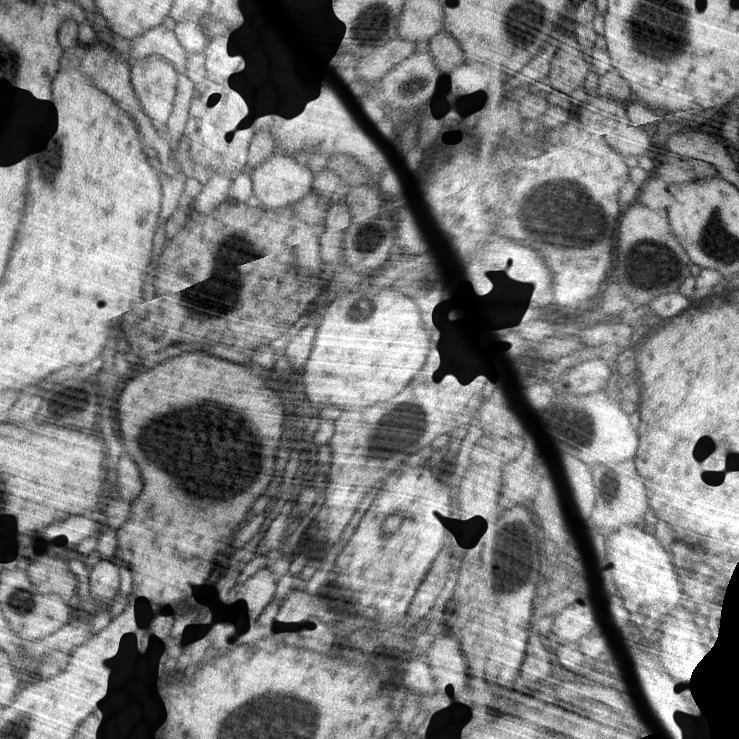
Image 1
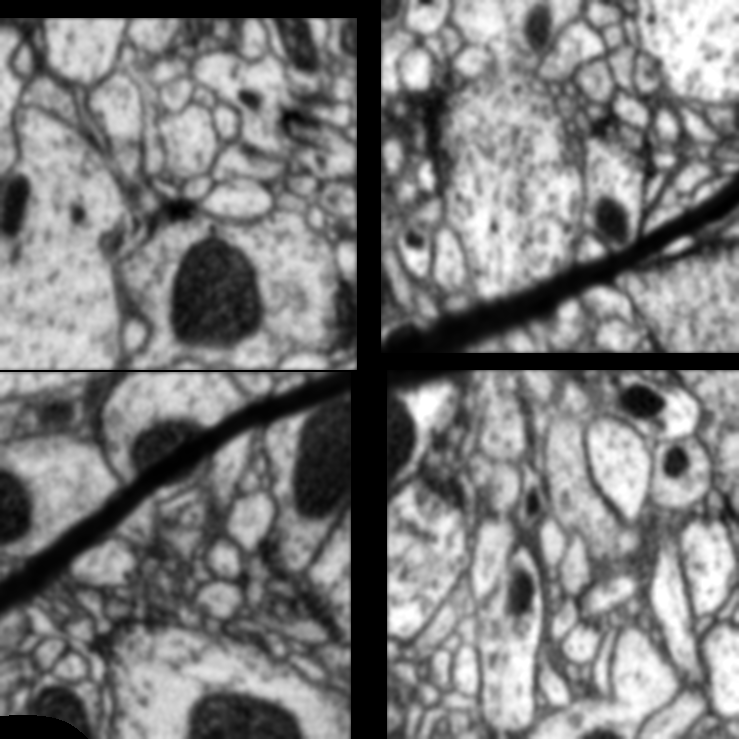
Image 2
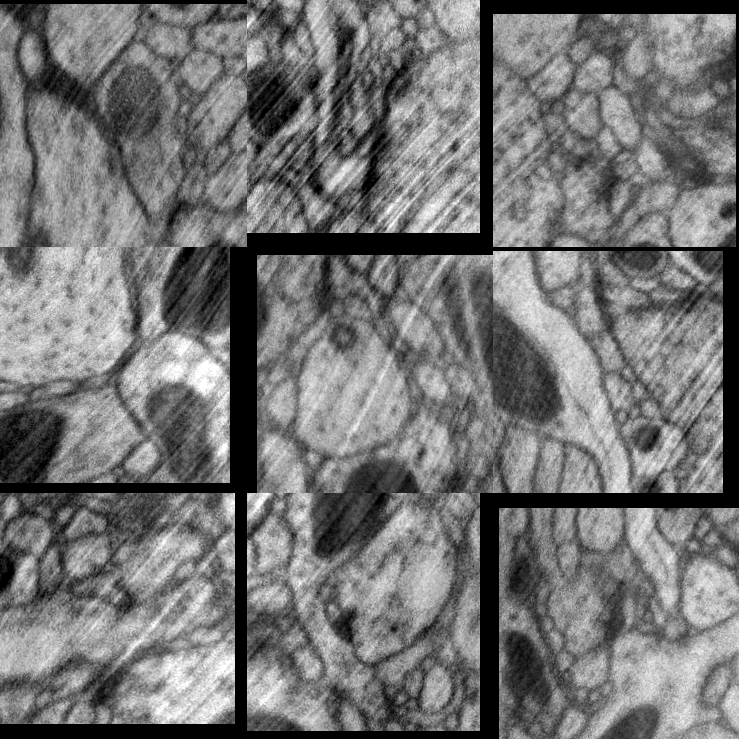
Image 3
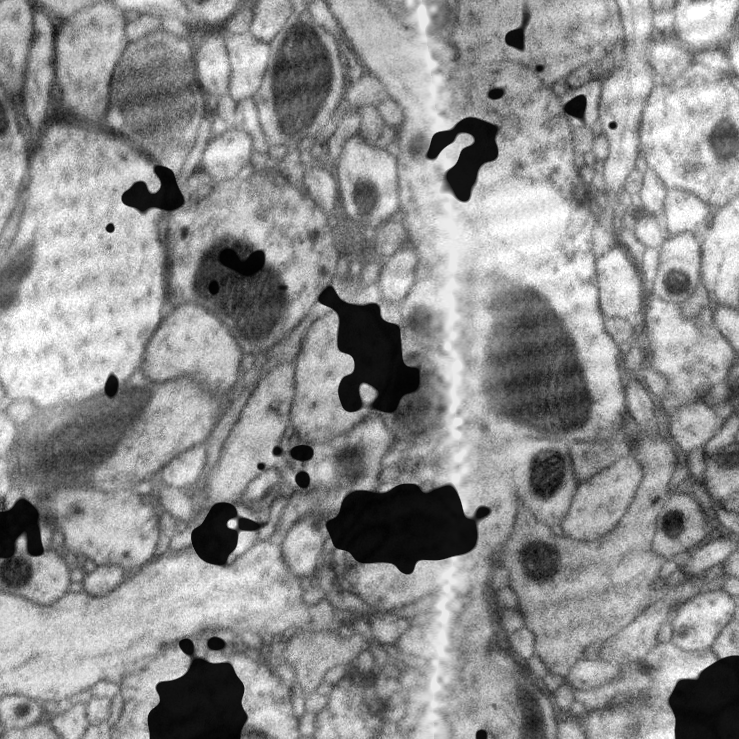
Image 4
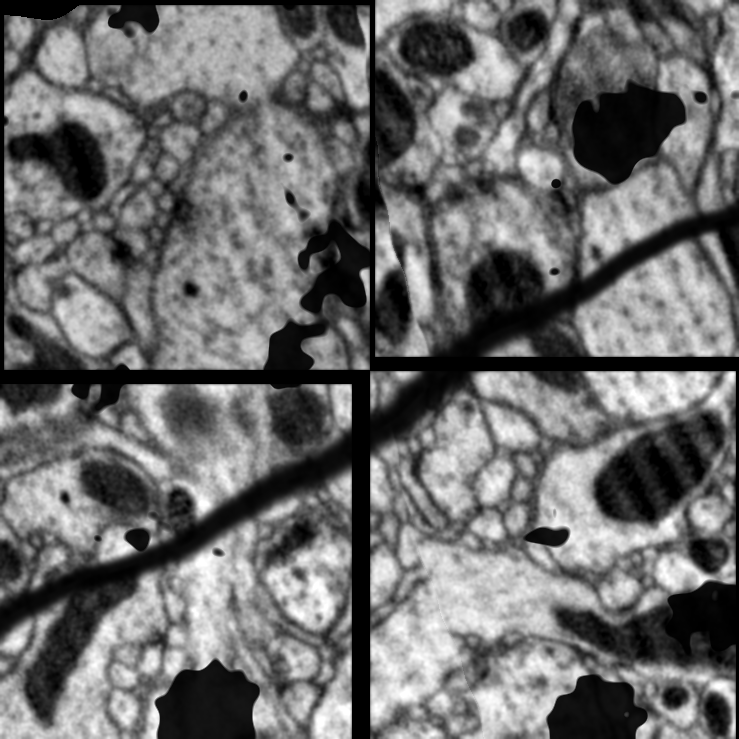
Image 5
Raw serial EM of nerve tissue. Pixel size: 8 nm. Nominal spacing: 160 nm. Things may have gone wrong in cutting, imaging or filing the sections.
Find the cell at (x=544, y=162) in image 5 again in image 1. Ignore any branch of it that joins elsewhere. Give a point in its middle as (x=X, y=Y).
(x=277, y=182)

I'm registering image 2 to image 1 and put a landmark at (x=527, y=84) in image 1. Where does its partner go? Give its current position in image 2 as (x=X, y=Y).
(x=538, y=77)

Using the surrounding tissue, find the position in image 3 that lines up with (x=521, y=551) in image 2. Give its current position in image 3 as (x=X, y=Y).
(x=520, y=590)

